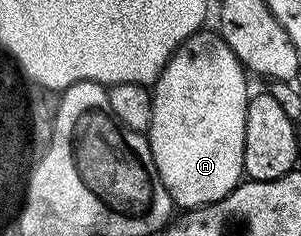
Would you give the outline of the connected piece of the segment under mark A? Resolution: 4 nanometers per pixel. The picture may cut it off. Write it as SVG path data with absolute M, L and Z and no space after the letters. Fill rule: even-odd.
M207 28L200 29L194 34L190 34L185 41L175 49L171 59L165 64L165 68L157 75L153 82L153 120L149 131L149 141L151 143L151 151L153 152L153 160L157 164L157 172L161 176L161 180L165 184L165 188L169 192L172 203L180 208L192 208L198 206L208 206L210 202L220 202L230 190L234 190L244 177L243 172L243 149L245 148L245 116L247 115L247 103L249 101L249 93L247 94L247 78L248 71L242 62L233 52L233 48L229 48L229 44L223 35L218 32L210 34Z

